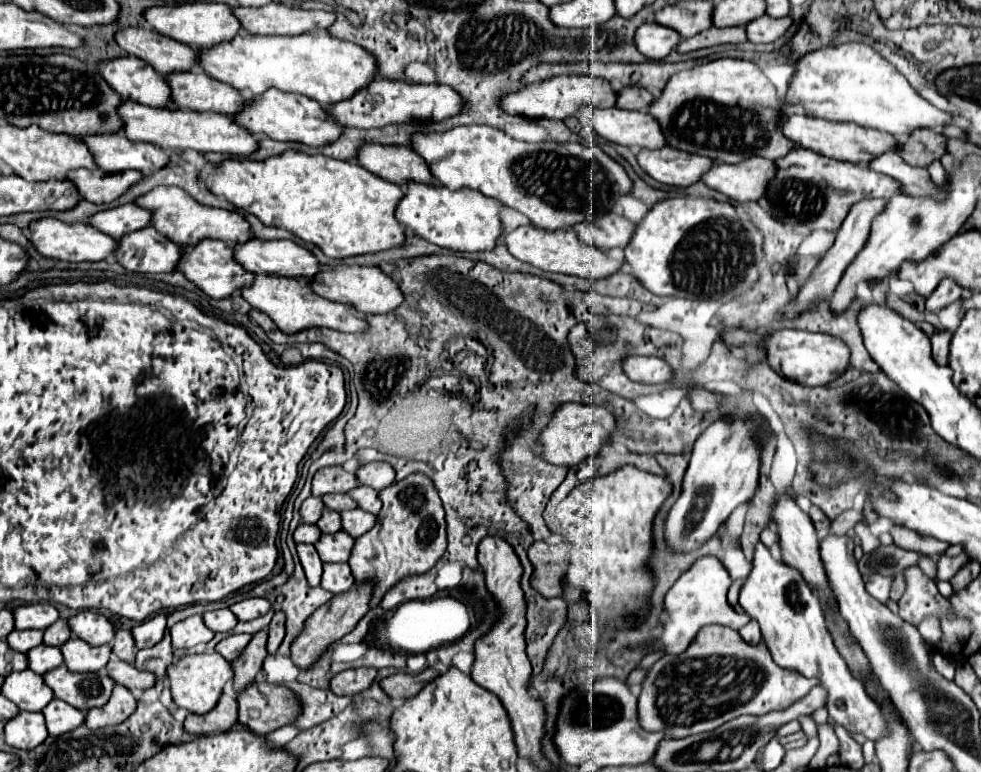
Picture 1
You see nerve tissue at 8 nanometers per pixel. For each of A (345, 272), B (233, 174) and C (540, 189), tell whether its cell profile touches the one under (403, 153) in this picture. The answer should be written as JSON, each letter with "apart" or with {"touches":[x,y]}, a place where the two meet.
{"A":"apart","B":{"touches":[377,174]},"C":{"touches":[425,161]}}

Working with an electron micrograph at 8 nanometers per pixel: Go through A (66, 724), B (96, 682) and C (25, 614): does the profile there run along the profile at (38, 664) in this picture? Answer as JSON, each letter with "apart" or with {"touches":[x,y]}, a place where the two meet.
{"A":"apart","B":{"touches":[52,668]},"C":"apart"}

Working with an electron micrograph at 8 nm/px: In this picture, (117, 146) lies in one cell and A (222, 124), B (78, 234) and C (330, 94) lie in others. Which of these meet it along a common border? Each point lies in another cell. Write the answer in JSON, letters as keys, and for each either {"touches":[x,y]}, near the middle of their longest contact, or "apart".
{"A":{"touches":[146,142]},"B":"apart","C":"apart"}

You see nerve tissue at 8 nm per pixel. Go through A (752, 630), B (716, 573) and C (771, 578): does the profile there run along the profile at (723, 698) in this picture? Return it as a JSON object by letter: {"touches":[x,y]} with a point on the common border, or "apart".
{"A":{"touches":[746,641]},"B":{"touches":[699,632]},"C":{"touches":[787,668]}}

